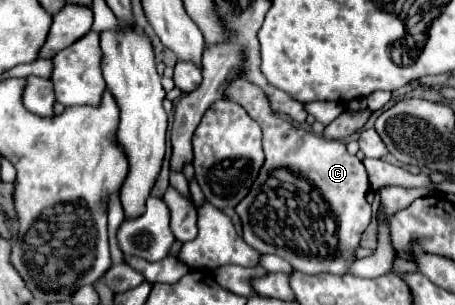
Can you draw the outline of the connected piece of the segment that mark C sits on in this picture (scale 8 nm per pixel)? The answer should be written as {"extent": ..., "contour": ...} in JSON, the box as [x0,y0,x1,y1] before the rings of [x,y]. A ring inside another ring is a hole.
{"extent":[227,78,371,274],"contour":[[[243,78],[229,84],[227,98],[243,106],[245,112],[263,130],[265,162],[249,194],[235,206],[235,212],[243,224],[245,242],[261,254],[275,254],[285,258],[293,270],[305,274],[345,274],[347,266],[355,260],[355,248],[359,246],[361,234],[371,222],[371,206],[365,200],[365,194],[369,192],[369,179],[363,162],[357,156],[351,156],[343,142],[317,136],[311,131],[293,126],[283,118],[277,118],[271,112],[263,92],[253,88],[253,84]]]}

